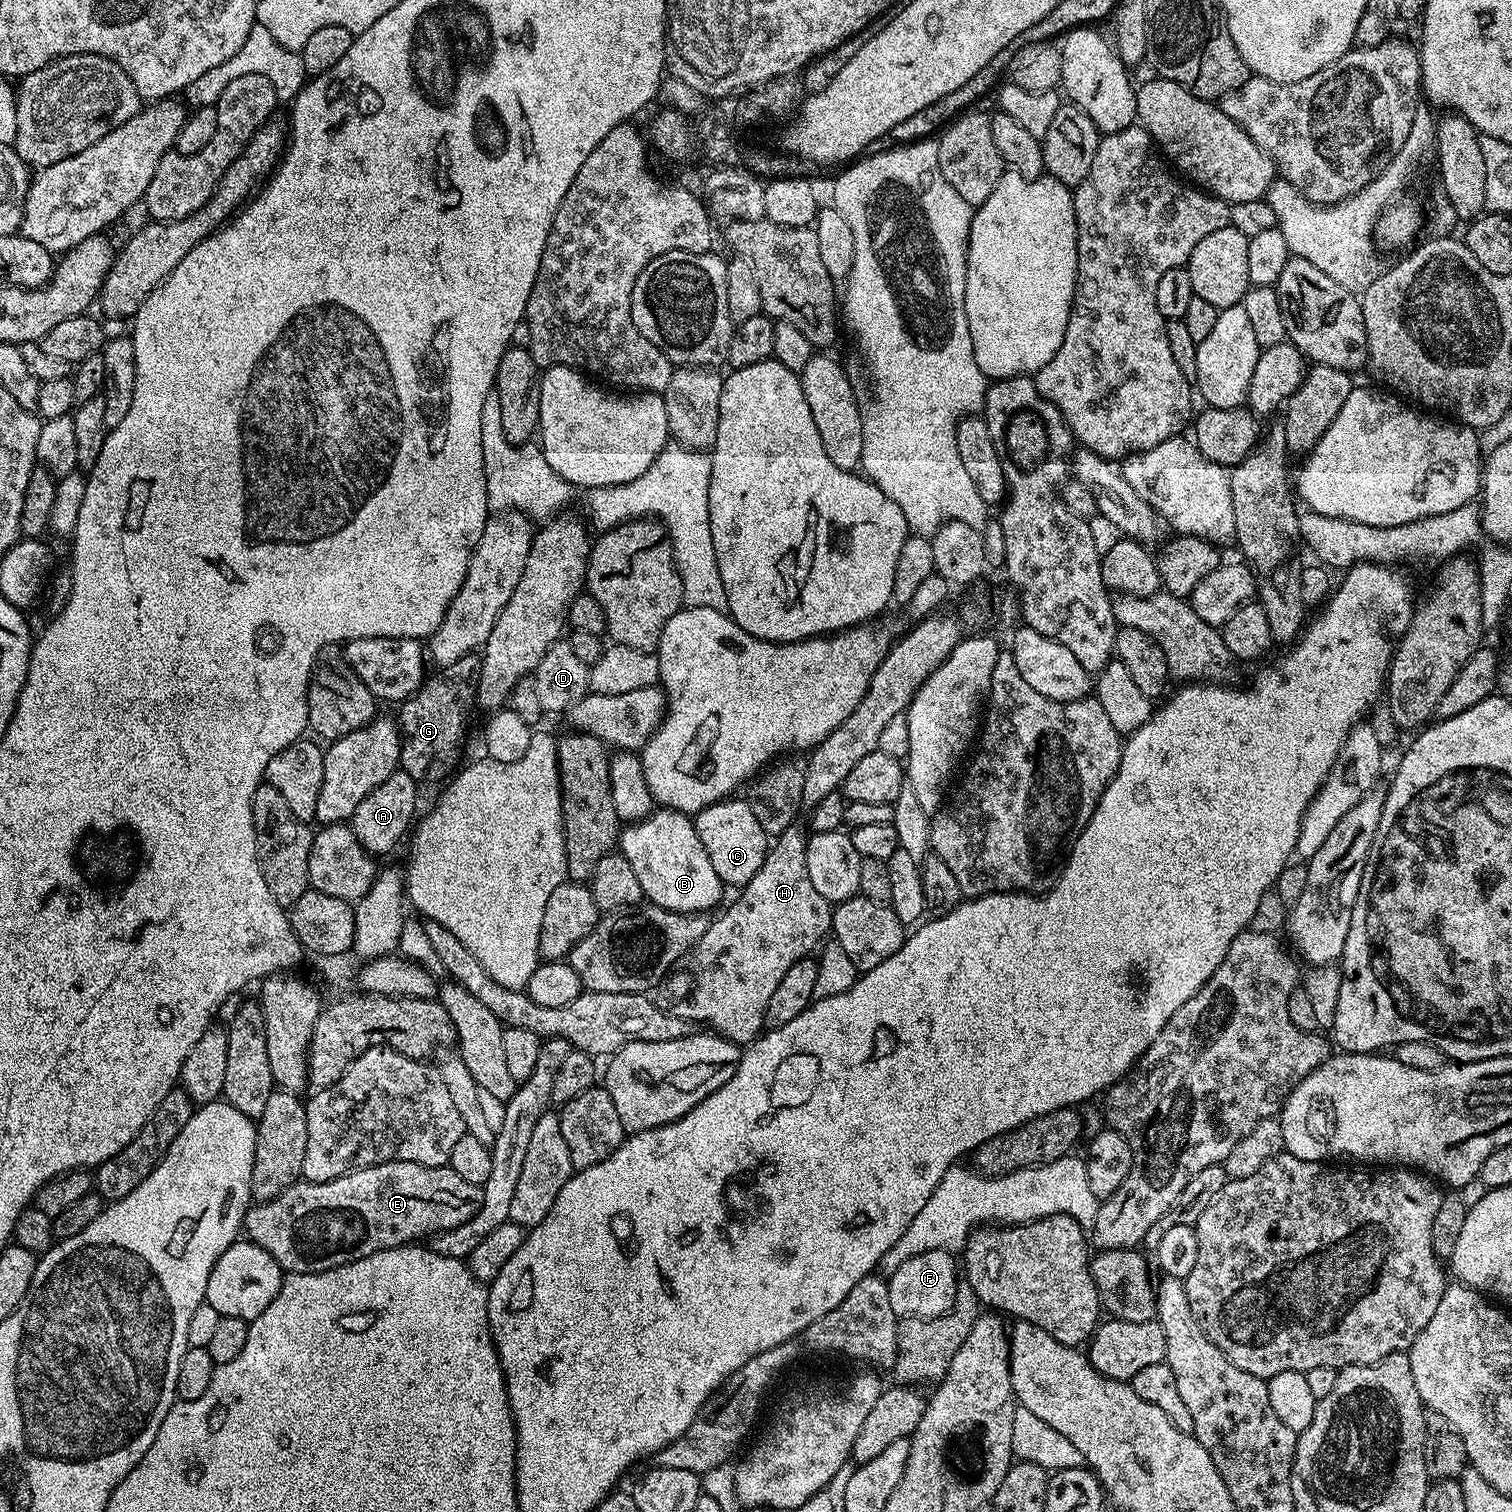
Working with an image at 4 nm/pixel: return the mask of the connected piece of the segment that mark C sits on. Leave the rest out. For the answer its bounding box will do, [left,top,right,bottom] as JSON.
[694,799,770,886]

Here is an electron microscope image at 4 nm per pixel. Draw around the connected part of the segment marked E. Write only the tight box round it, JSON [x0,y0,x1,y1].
[243,1160,484,1274]

